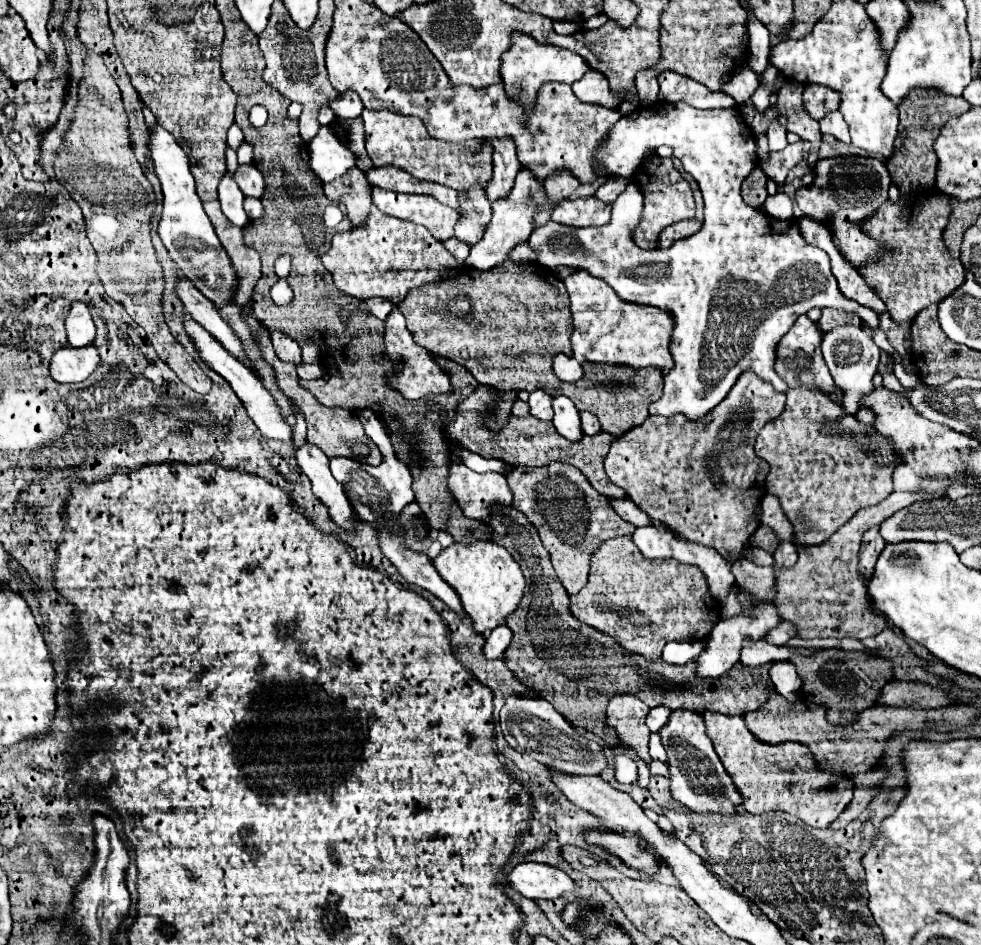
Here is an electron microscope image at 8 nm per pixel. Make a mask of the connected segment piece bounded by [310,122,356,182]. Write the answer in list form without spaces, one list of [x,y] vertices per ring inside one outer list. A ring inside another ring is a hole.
[[[322,122],[320,132],[312,140],[312,172],[322,180],[330,182],[342,176],[348,168],[356,166],[356,156],[342,146],[330,132],[328,122]]]

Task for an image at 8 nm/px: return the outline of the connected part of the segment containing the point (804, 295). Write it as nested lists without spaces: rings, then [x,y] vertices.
[[[652,104],[636,108],[632,114],[622,116],[620,122],[610,130],[608,144],[598,152],[600,168],[608,170],[610,176],[630,178],[638,164],[644,158],[646,150],[658,146],[672,146],[674,156],[680,158],[684,170],[694,176],[704,196],[704,224],[702,228],[684,240],[674,242],[670,248],[662,250],[642,250],[632,240],[632,230],[640,222],[644,208],[644,196],[636,183],[630,183],[612,204],[610,224],[600,228],[568,228],[556,222],[548,222],[530,236],[530,246],[538,252],[540,264],[546,268],[574,268],[586,270],[590,276],[604,280],[616,296],[624,302],[656,306],[666,310],[674,320],[670,352],[674,366],[664,374],[664,394],[654,408],[654,414],[672,416],[684,414],[688,420],[698,420],[706,416],[714,406],[718,406],[724,396],[730,392],[732,384],[738,380],[742,370],[752,370],[762,376],[762,380],[772,382],[774,388],[786,392],[788,386],[774,370],[776,344],[792,328],[800,314],[806,314],[810,308],[840,308],[852,314],[858,314],[868,326],[878,326],[878,316],[874,310],[848,300],[838,290],[838,282],[830,272],[830,258],[824,250],[810,246],[798,232],[796,220],[776,220],[760,210],[750,208],[742,196],[742,180],[752,172],[758,162],[756,156],[756,136],[752,128],[740,118],[738,108],[718,108],[718,110],[698,110],[688,104]]]

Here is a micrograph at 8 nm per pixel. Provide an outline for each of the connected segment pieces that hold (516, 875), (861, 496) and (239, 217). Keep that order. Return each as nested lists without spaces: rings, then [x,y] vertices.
[[[520,862],[504,876],[504,884],[530,900],[552,900],[574,890],[574,882],[560,868],[538,862]]]
[[[798,386],[786,392],[786,410],[770,420],[756,438],[756,454],[770,464],[766,492],[780,498],[786,518],[792,522],[792,542],[796,546],[816,546],[826,542],[840,526],[844,526],[860,508],[874,506],[888,498],[892,488],[892,460],[896,460],[892,442],[880,436],[876,428],[860,424],[856,416],[848,416],[840,402],[812,386]]]
[[[226,174],[220,184],[218,184],[218,200],[220,200],[220,208],[222,208],[222,214],[236,226],[246,226],[248,222],[248,216],[242,208],[244,204],[244,194],[240,192],[238,184]]]

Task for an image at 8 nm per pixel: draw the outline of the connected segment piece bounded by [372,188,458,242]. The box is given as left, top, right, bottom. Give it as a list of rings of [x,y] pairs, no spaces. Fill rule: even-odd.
[[[374,188],[372,200],[388,216],[426,226],[430,234],[440,242],[454,236],[454,224],[458,220],[458,212],[454,208],[438,204],[438,200],[432,196],[396,194]]]

